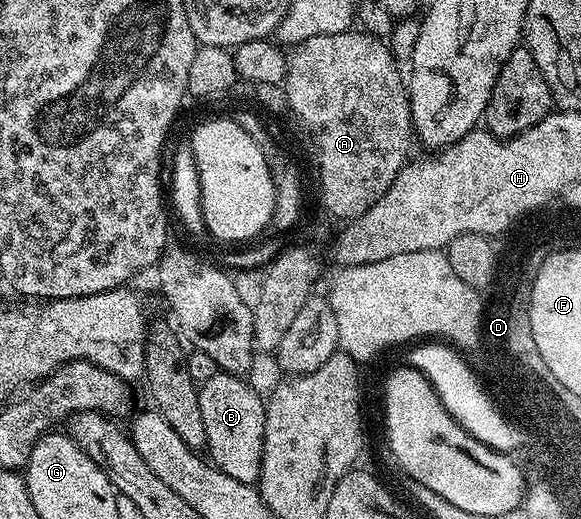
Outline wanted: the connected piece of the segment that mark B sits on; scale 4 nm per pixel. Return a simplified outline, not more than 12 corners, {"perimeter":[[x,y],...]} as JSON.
{"perimeter":[[245,377],[201,383],[209,461],[254,484],[266,404]]}

